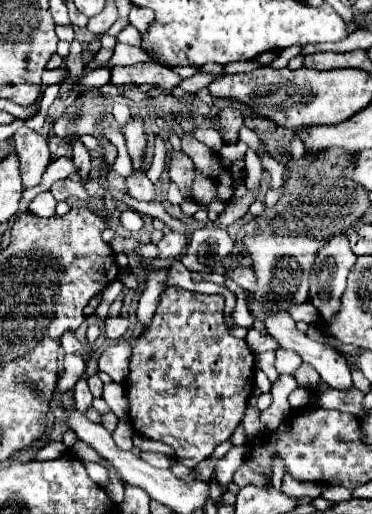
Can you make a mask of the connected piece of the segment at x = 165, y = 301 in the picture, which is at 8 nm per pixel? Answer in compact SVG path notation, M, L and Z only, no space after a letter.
M169 286L159 298L151 324L133 346L137 352L133 350L133 366L125 380L129 418L135 432L169 444L179 462L187 468L195 468L201 460L209 458L221 442L231 438L253 392L255 354L249 350L245 338L233 338L227 332L221 320L223 306L225 296L221 294L199 294Z

